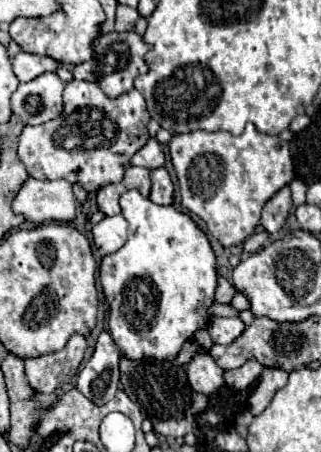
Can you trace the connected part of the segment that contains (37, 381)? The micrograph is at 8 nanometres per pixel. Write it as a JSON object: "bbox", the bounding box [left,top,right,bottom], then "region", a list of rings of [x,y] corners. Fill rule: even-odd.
{"bbox":[25,335,87,393],"region":[[[73,335],[61,351],[37,359],[27,359],[25,377],[29,387],[37,393],[53,393],[77,373],[85,349],[87,339],[83,335]]]}

